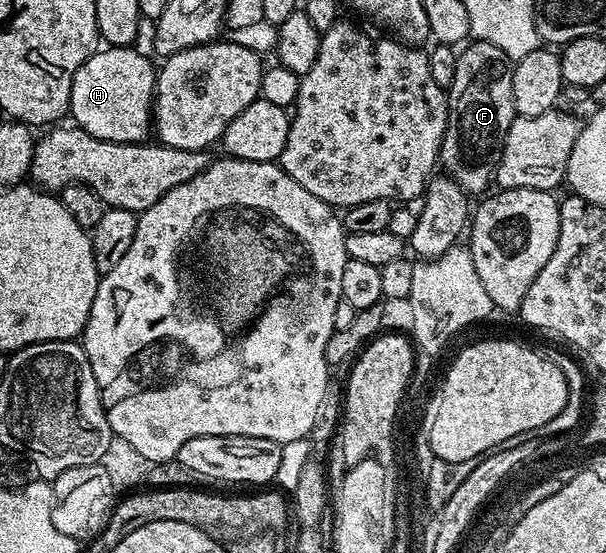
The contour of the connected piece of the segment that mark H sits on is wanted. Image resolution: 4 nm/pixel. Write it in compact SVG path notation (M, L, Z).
M133 46L98 49L75 72L69 101L72 121L99 140L145 142L151 134L153 94L157 91L157 70L152 61L150 55L139 53Z

